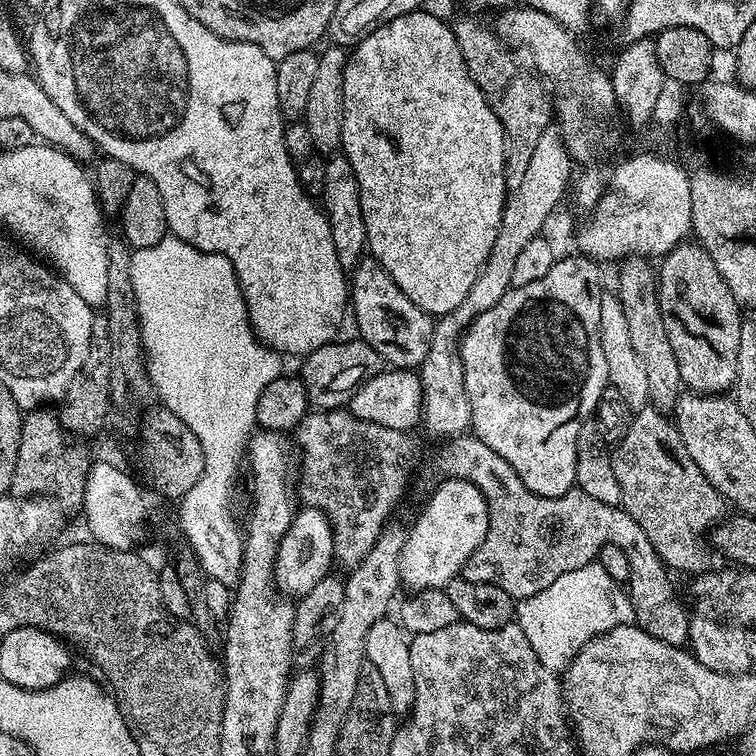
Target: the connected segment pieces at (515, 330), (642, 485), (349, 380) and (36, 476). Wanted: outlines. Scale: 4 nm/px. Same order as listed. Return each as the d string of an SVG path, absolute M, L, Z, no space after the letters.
M575 254L557 259L555 264L546 270L545 276L538 278L538 282L530 282L526 286L509 288L506 294L486 314L478 314L474 322L464 332L460 342L460 358L462 360L462 370L464 371L464 381L466 390L470 398L470 410L472 411L471 431L494 454L506 458L510 466L526 482L526 486L534 494L545 496L546 498L558 498L562 494L573 491L576 482L576 463L578 462L578 438L584 425L593 419L598 402L602 398L605 388L609 387L608 375L606 374L606 357L602 355L602 338L600 337L600 323L602 322L602 306L600 305L600 294L602 285L600 285L600 272L597 261L589 260L583 254Z
M655 406L639 409L630 422L630 430L626 430L626 438L611 449L620 504L642 526L650 546L669 570L704 574L714 557L708 535L725 519L726 502L690 458L675 423L664 416L667 415Z
M337 339L335 342L314 350L303 357L304 364L298 369L300 381L306 386L309 405L316 410L336 410L347 405L353 394L370 378L385 371L383 358L366 341Z
M47 407L31 409L20 422L20 445L18 446L18 458L14 466L14 478L12 479L11 495L17 498L47 498L56 501L61 509L69 513L81 511L83 491L86 490L86 480L89 470L92 468L93 457L88 457L88 448L75 435L70 434L60 424L60 417L55 411L47 412Z

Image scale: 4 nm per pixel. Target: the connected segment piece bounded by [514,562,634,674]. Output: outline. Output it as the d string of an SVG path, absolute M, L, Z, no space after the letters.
M597 562L582 566L582 570L570 570L570 574L562 574L562 578L546 586L546 590L538 590L538 594L519 601L514 617L514 623L526 634L526 642L538 654L538 662L557 674L563 673L575 660L586 642L633 620L631 595Z

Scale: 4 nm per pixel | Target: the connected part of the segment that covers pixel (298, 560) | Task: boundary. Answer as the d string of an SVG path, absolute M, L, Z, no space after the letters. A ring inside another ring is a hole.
M301 507L293 516L290 530L286 530L276 551L276 564L272 568L276 587L289 598L310 594L310 590L314 590L314 586L333 571L335 559L332 527L326 514L317 508Z

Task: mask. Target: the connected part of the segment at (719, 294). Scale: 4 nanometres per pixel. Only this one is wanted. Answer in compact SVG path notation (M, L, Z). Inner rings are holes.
M698 242L674 246L658 264L660 313L678 358L680 383L696 394L724 394L736 383L742 306L718 274L714 258Z

